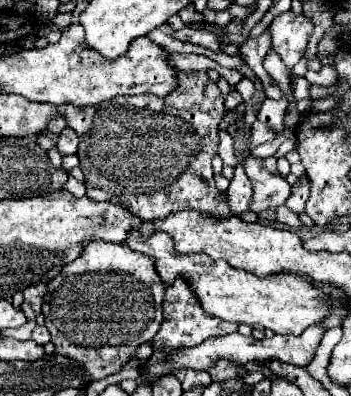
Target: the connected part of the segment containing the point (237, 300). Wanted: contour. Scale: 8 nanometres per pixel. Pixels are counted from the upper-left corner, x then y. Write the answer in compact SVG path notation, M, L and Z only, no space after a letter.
M132 228L124 244L134 252L154 258L156 272L166 286L172 286L176 278L184 278L208 316L218 316L236 324L250 324L254 328L270 328L276 334L294 336L302 334L302 330L328 316L328 304L322 300L318 288L294 274L270 274L266 278L258 278L250 272L232 268L224 260L214 262L206 254L180 254L174 250L172 236L166 232L144 236L140 230Z

